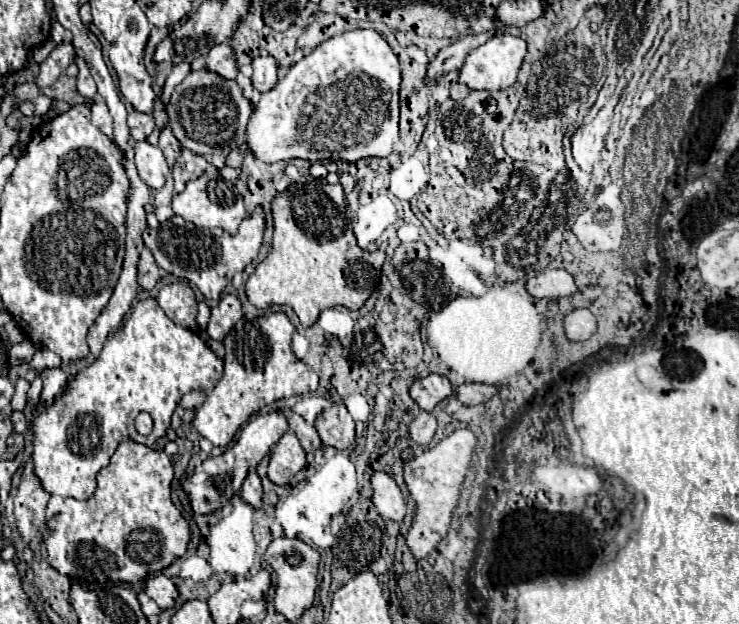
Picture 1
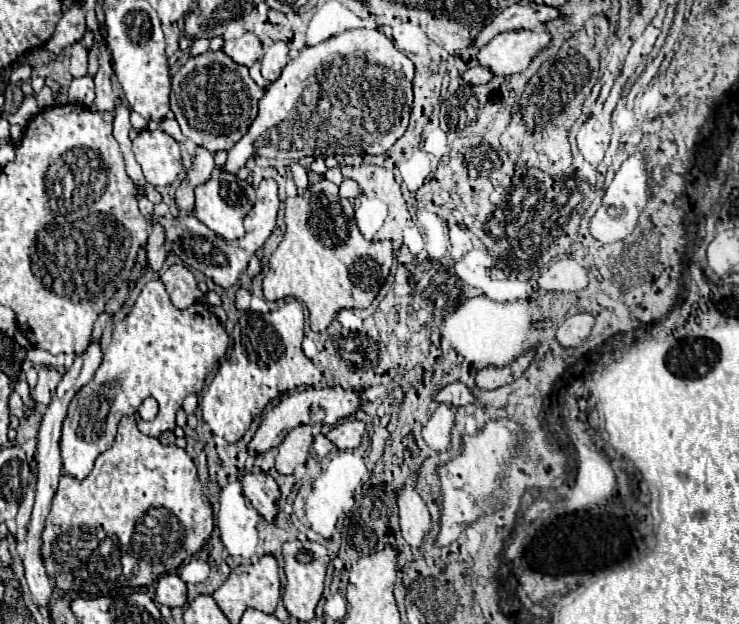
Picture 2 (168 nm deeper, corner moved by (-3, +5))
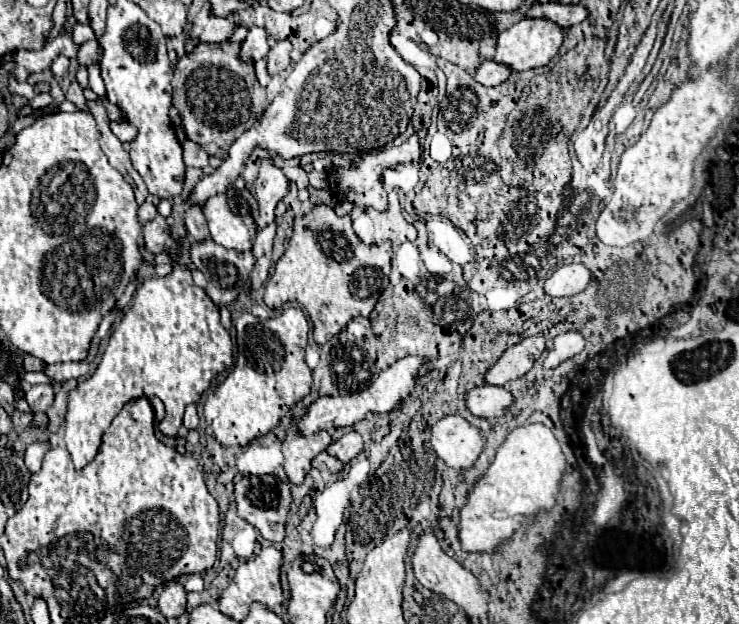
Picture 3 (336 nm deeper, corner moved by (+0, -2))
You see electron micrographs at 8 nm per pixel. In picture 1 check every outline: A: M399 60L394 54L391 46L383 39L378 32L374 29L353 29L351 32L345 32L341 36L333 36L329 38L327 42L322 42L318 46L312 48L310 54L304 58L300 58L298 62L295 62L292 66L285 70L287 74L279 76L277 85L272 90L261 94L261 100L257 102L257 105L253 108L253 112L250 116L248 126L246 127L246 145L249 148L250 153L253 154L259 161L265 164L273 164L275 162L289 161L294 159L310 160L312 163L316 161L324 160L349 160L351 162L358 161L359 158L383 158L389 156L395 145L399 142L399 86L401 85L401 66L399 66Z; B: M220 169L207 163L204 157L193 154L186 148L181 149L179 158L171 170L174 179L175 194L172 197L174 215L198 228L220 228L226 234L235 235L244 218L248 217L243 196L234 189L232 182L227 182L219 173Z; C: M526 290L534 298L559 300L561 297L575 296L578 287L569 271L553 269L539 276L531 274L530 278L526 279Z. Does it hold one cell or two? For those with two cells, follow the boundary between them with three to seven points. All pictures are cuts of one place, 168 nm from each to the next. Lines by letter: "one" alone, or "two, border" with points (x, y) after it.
A: one
B: two, border (209, 164), (206, 170), (192, 179), (183, 190), (175, 193)
C: one

